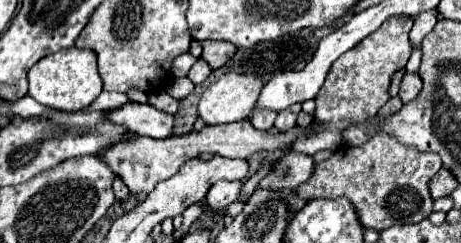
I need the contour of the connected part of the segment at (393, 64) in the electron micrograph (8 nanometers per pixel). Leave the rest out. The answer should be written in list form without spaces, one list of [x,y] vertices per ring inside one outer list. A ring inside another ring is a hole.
[[[410,17],[388,19],[374,35],[370,35],[358,47],[346,51],[332,63],[324,85],[314,97],[316,111],[312,115],[314,123],[328,125],[330,129],[318,129],[310,135],[296,139],[292,143],[294,151],[302,151],[306,155],[314,155],[316,151],[322,151],[322,149],[336,151],[340,147],[344,129],[348,129],[352,123],[362,123],[364,119],[370,119],[380,111],[380,107],[390,99],[388,87],[390,87],[392,75],[406,65],[412,53],[410,39],[408,39],[410,27],[412,27]]]

